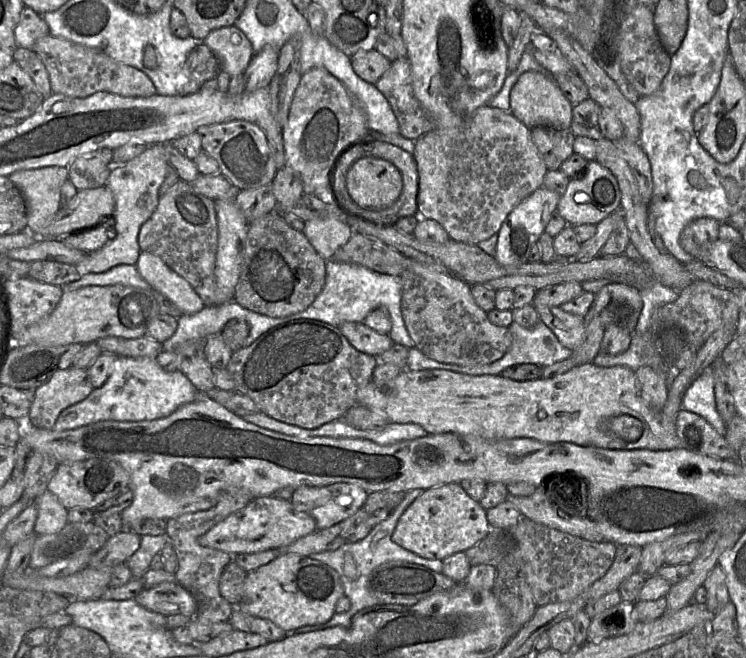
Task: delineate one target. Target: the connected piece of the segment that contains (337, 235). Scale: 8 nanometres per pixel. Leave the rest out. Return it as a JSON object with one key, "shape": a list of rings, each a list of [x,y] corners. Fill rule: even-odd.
{"shape":[[[326,216],[307,221],[304,233],[318,253],[329,260],[355,232],[346,222]]]}

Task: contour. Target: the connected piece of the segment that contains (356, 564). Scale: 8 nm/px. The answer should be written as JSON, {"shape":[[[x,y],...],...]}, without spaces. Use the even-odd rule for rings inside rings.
{"shape":[[[413,489],[405,493],[403,500],[400,504],[392,510],[390,515],[384,521],[376,524],[370,531],[370,533],[362,540],[345,544],[340,548],[333,551],[324,551],[311,554],[309,557],[322,562],[331,568],[333,568],[340,577],[343,585],[344,596],[351,602],[351,607],[347,612],[337,614],[324,624],[302,626],[291,633],[303,633],[310,630],[326,629],[335,626],[344,626],[350,623],[352,618],[360,610],[376,605],[377,600],[373,597],[369,588],[369,575],[379,565],[389,561],[407,561],[414,564],[426,566],[433,571],[441,572],[443,568],[442,560],[431,560],[420,557],[419,555],[399,546],[392,541],[392,533],[397,525],[397,522],[406,508],[422,493],[420,489]]]}

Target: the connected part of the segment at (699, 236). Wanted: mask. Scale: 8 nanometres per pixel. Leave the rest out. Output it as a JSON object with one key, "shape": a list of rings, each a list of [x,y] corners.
{"shape":[[[698,218],[685,226],[679,241],[692,257],[704,261],[706,251],[718,239],[719,223],[711,218]]]}

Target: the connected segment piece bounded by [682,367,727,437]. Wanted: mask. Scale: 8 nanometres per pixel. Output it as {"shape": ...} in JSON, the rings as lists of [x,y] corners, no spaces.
{"shape":[[[709,367],[694,378],[687,387],[682,398],[682,410],[703,417],[725,437],[727,425],[716,407],[715,377]]]}

